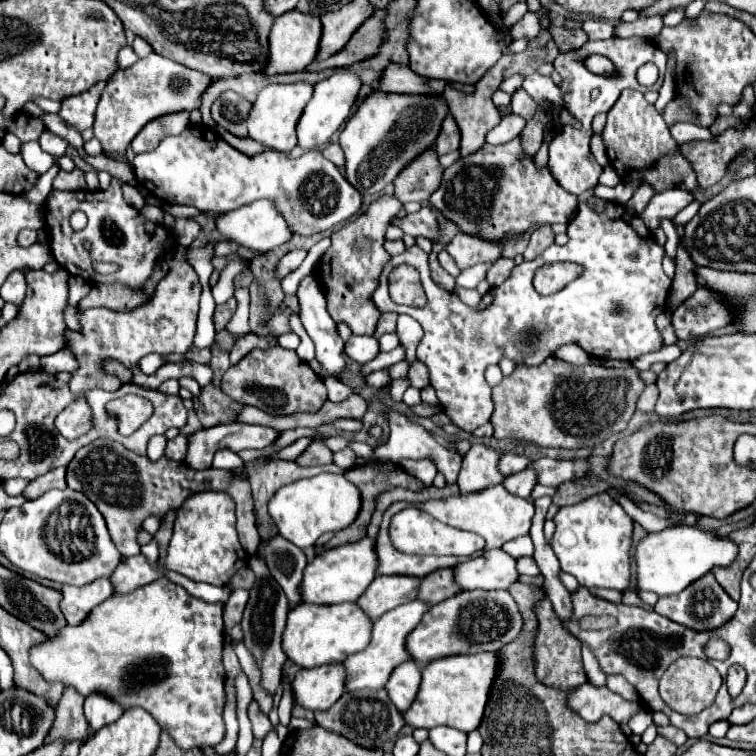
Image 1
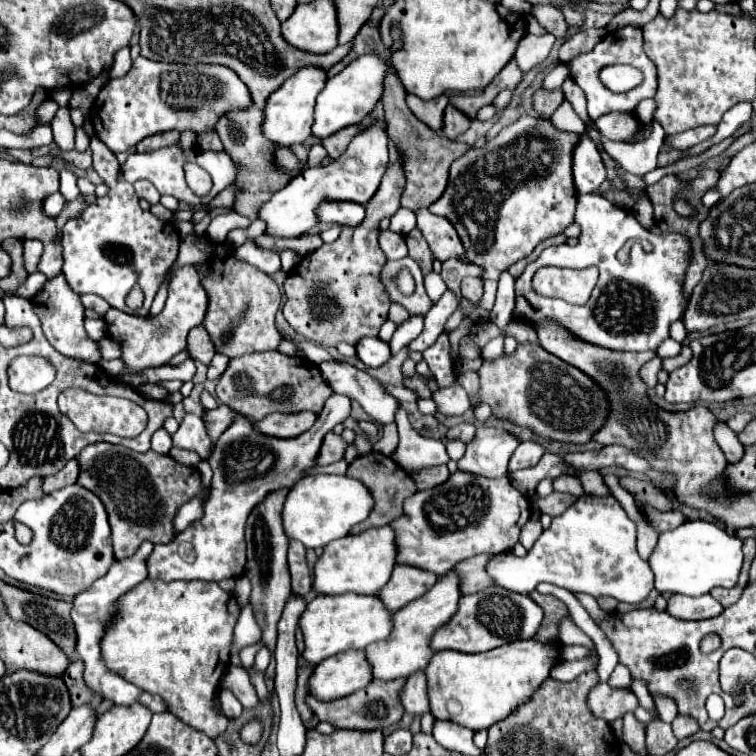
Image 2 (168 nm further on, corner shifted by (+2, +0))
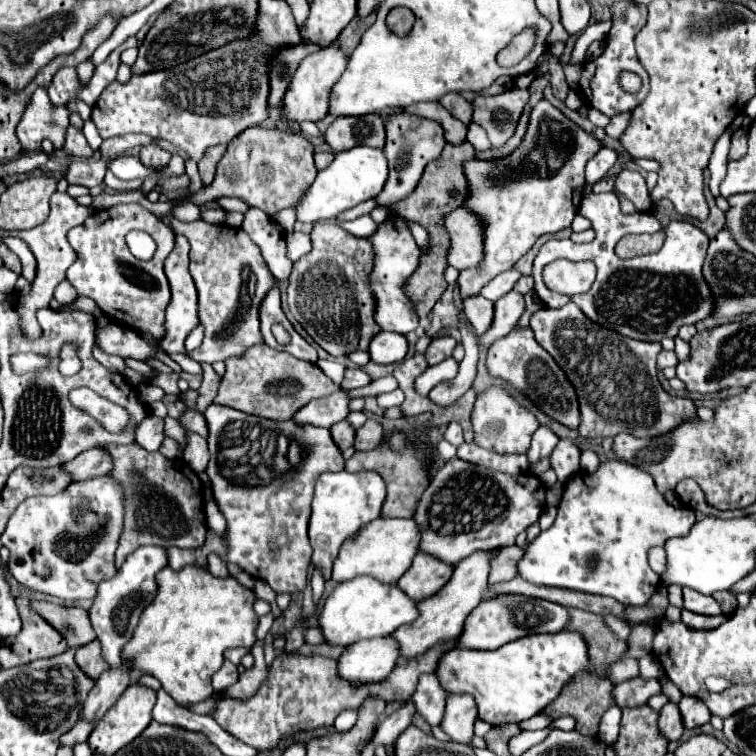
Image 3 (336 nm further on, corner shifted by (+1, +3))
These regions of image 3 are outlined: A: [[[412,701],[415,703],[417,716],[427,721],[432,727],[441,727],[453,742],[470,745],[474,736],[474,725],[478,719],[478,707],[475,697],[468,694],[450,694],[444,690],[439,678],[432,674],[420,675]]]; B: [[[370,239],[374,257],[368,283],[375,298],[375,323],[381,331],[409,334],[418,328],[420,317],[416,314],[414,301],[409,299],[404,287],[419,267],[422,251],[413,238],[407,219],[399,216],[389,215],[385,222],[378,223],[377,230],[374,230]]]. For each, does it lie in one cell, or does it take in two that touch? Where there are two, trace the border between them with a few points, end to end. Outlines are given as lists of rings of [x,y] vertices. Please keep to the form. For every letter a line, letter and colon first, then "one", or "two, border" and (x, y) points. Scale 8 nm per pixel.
A: two, border (448, 693), (442, 719), (439, 722), (440, 726)
B: one

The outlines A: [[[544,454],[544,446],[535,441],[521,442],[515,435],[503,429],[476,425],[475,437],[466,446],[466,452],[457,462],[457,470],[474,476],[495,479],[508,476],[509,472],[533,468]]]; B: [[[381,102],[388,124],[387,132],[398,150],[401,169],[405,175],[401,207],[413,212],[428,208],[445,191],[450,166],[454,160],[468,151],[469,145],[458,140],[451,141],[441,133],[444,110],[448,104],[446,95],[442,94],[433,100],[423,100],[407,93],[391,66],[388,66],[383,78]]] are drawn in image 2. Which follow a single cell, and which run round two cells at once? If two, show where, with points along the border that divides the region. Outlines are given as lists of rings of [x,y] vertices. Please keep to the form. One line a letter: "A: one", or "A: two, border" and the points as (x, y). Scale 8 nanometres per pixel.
A: two, border (521, 442), (509, 457), (507, 465), (509, 471)
B: two, border (407, 93), (404, 99), (410, 111), (433, 130), (440, 132)

